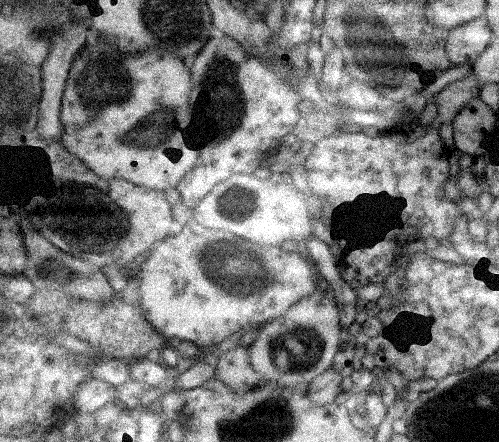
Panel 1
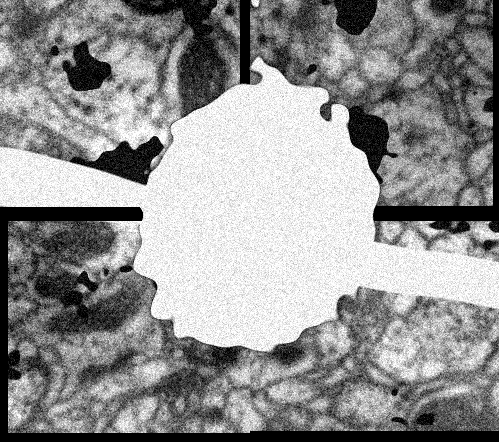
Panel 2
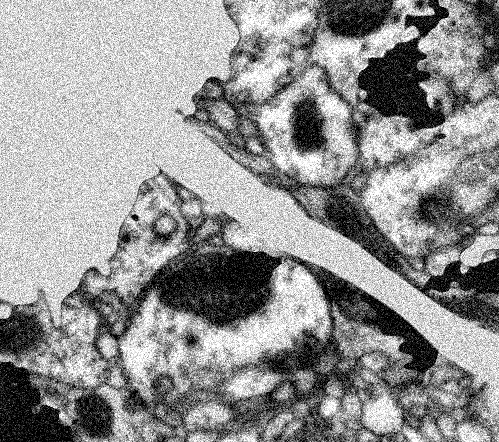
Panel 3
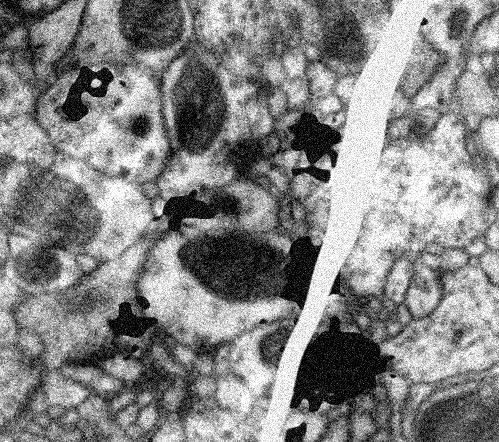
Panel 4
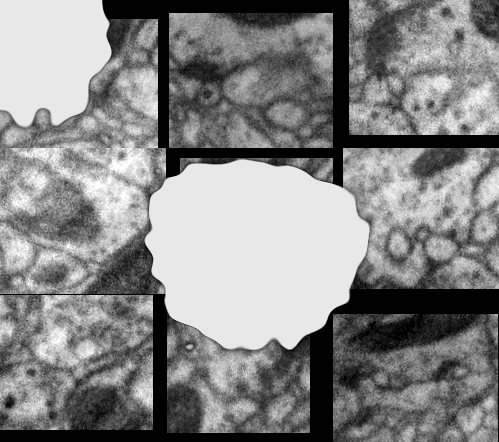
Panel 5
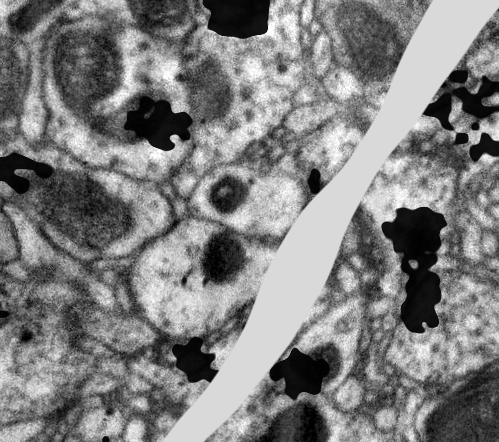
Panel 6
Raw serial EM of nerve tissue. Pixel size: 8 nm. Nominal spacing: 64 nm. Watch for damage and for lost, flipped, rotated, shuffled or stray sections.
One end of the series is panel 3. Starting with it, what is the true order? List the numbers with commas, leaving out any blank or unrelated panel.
3, 5, 2, 4, 1, 6

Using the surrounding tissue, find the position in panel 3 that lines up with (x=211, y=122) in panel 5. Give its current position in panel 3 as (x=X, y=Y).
(x=282, y=413)

